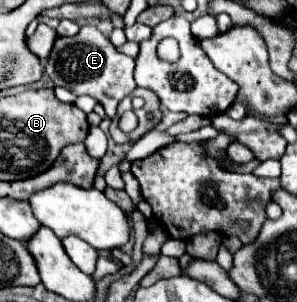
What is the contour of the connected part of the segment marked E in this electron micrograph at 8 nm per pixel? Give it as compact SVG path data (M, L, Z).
M92 25L80 27L74 37L58 37L46 63L46 75L56 87L64 87L74 95L90 95L102 103L108 117L116 115L118 103L136 89L134 83L134 59L116 51L116 47Z

